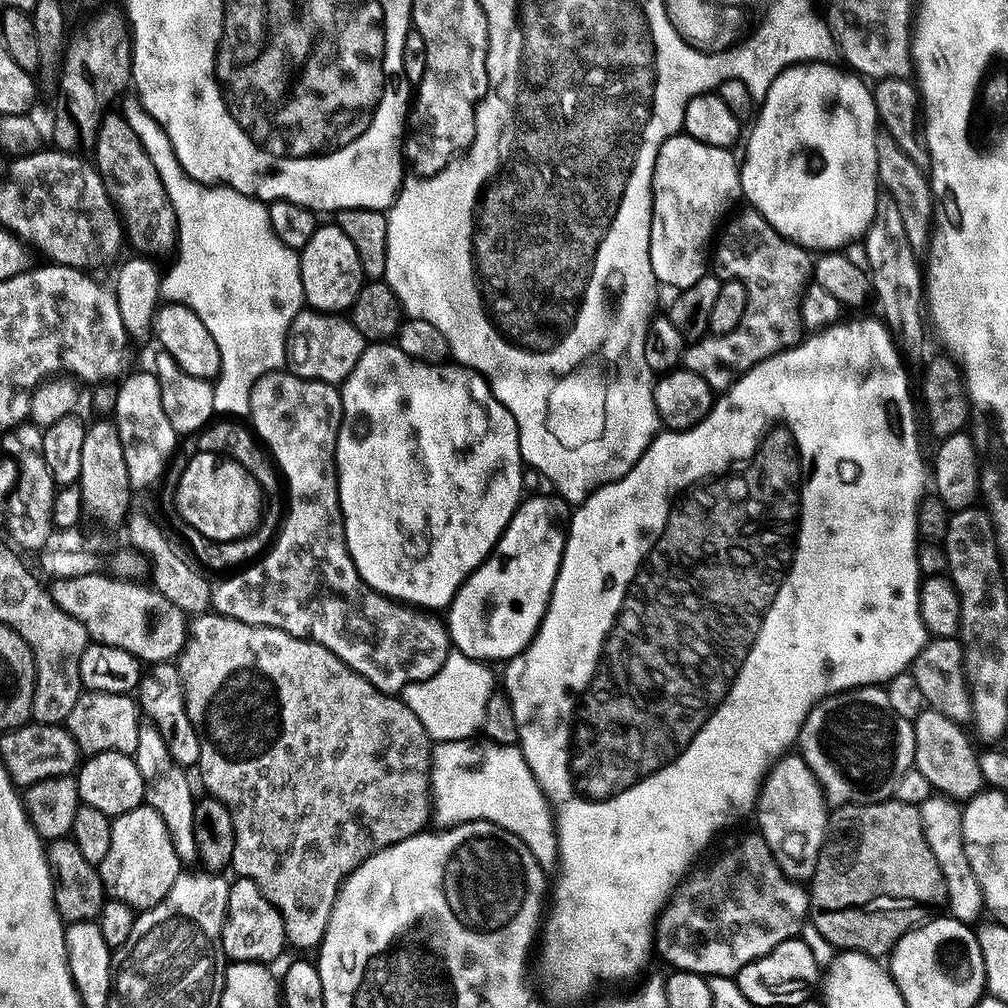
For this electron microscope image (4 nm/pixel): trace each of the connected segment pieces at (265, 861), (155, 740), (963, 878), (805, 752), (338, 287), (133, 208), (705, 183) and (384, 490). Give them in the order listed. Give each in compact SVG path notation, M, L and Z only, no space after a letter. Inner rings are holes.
M219 614L193 615L187 621L184 643L179 649L175 666L180 671L180 681L184 687L186 714L198 734L198 742L200 743L199 764L202 770L203 781L205 782L205 790L207 795L213 796L218 802L222 802L226 806L226 810L230 810L230 818L234 818L236 841L234 842L234 858L232 859L231 871L233 873L236 872L235 875L237 877L253 880L258 886L258 890L262 890L262 894L266 899L276 907L284 923L284 935L289 945L294 944L298 948L304 948L307 944L312 944L312 946L319 945L320 940L324 936L326 926L330 922L330 914L332 913L332 906L336 901L337 891L343 883L345 876L361 860L366 859L373 852L380 852L383 848L389 848L392 844L397 844L406 838L416 836L419 832L425 831L427 824L424 823L429 823L430 820L430 737L428 731L424 729L422 722L418 722L418 718L414 718L414 710L410 710L410 706L406 706L399 695L378 690L366 678L359 676L353 668L346 666L346 662L342 662L330 650L326 650L326 646L316 644L312 640L303 640L297 636L291 636L277 628L264 628L260 624L247 624L241 620L235 620L232 616L221 616Z
M151 726L141 727L134 759L144 779L144 803L158 810L158 814L162 814L162 822L166 822L170 842L174 842L174 854L178 854L181 865L195 865L197 858L194 842L194 810L197 799L190 794L185 769L176 763L169 754L163 738Z
M933 794L918 805L922 830L926 836L926 846L930 846L934 859L938 861L938 870L942 870L942 878L946 882L947 911L953 920L961 920L971 925L981 919L980 912L985 911L984 895L978 886L978 878L974 870L970 870L970 858L966 858L966 846L962 838L961 805L947 796Z
M880 686L850 688L817 702L800 728L798 741L799 755L803 756L808 769L816 775L825 801L832 806L870 804L889 799L895 793L902 774L913 767L915 749L916 730L913 721L902 718L902 714L894 714L887 691Z
M335 222L321 223L314 230L310 242L306 242L306 246L299 249L299 254L302 290L307 307L333 314L351 309L354 298L366 283L366 277L358 258L358 250L354 250L354 242L350 242L350 238L342 234L340 227Z
M105 115L97 130L95 152L94 164L101 177L116 183L114 204L122 217L122 228L124 224L124 232L136 251L133 253L144 258L168 256L171 252L173 255L178 248L176 211L166 194L166 186L162 186L162 178L158 178L158 170L154 170L154 162L150 162L150 154L146 154L138 134L134 134L123 115Z
M677 134L662 145L655 157L650 264L663 287L665 284L671 290L689 288L709 271L710 245L718 225L725 219L724 211L731 206L732 199L741 195L740 164L732 155L727 148L706 146L694 138Z
M372 342L365 347L348 377L342 381L340 401L344 416L340 419L339 430L336 431L336 481L340 483L340 509L344 515L346 546L358 574L376 592L393 599L403 600L420 608L447 609L464 579L487 556L492 555L500 541L500 535L504 533L510 518L516 513L516 507L520 505L520 491L524 488L526 468L520 458L518 426L514 422L514 414L510 414L510 410L506 410L506 406L502 406L498 398L494 398L487 380L479 372L455 362L430 364L426 360L415 360L394 342Z

